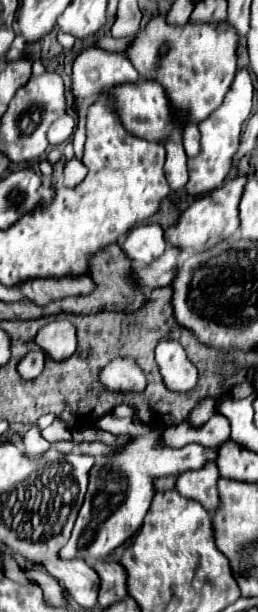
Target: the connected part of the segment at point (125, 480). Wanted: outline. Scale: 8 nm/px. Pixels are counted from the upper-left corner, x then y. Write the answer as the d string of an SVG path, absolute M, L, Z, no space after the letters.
M106 414L104 418L100 418L100 428L112 434L132 434L134 440L126 444L118 454L106 458L106 464L92 468L82 510L76 518L68 544L62 546L58 554L60 558L106 558L114 548L118 548L134 532L140 530L154 496L154 478L198 470L202 468L202 464L206 464L206 460L216 462L218 458L220 446L208 448L202 444L188 444L184 448L162 448L162 430L150 428L136 418L114 418L112 414Z

